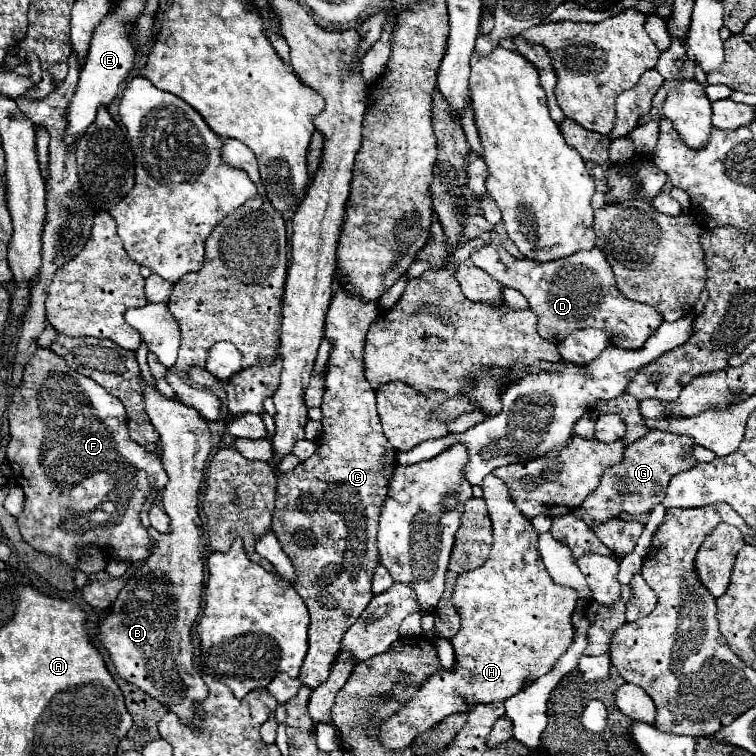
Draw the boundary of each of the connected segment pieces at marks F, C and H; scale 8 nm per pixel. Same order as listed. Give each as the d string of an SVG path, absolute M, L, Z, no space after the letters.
M37 348L27 360L19 390L11 396L7 420L11 436L7 460L25 492L25 508L17 516L17 526L27 544L65 560L73 568L81 556L79 550L93 544L105 546L113 552L115 560L143 562L151 556L155 540L151 540L147 528L141 524L139 512L149 488L155 486L161 490L167 484L167 472L163 470L159 452L147 452L129 438L125 408L115 396L107 394L91 378L71 370L49 348Z
M339 284L333 288L335 296L325 318L325 338L331 342L331 356L321 404L323 434L315 440L317 450L311 458L307 458L307 462L301 462L295 470L281 472L277 476L277 498L271 524L283 552L295 566L295 590L303 598L311 616L309 650L299 674L299 680L309 688L317 688L323 678L329 676L329 668L339 654L343 634L357 622L373 598L371 578L379 562L377 520L383 500L387 498L387 484L397 464L395 448L381 430L381 420L375 406L375 390L369 386L363 374L363 344L371 322L379 316L379 306L375 302L361 302L357 296L341 290Z
M487 474L481 482L483 498L487 502L487 510L493 522L493 548L487 562L471 572L459 574L455 590L453 590L453 604L461 616L461 630L455 638L451 638L455 650L455 666L451 670L441 670L427 678L423 688L403 704L403 708L387 718L377 732L377 740L389 750L407 748L417 734L427 732L443 718L469 712L477 704L485 702L505 702L511 694L517 694L525 680L545 676L563 650L569 648L573 642L573 624L571 614L577 604L577 592L573 588L565 588L553 582L541 556L537 552L537 532L531 530L531 520L521 514L521 510L513 504L507 484L493 474Z

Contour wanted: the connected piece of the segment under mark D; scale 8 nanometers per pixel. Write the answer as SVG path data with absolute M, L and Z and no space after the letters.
M483 244L481 248L471 252L471 262L475 266L479 266L481 270L485 270L487 274L491 274L499 284L519 290L527 298L529 308L537 314L537 332L539 332L539 336L543 336L545 340L555 342L555 344L563 342L563 338L567 338L577 328L593 326L593 328L603 330L609 336L609 342L613 346L637 350L637 348L641 348L645 344L645 340L653 334L653 330L659 328L659 324L663 322L663 318L659 318L659 312L653 306L633 302L633 300L625 298L615 288L613 270L611 270L605 254L599 248L593 248L589 252L575 252L575 254L567 256L567 258L563 258L563 260L531 262L529 258L511 256L501 244Z

